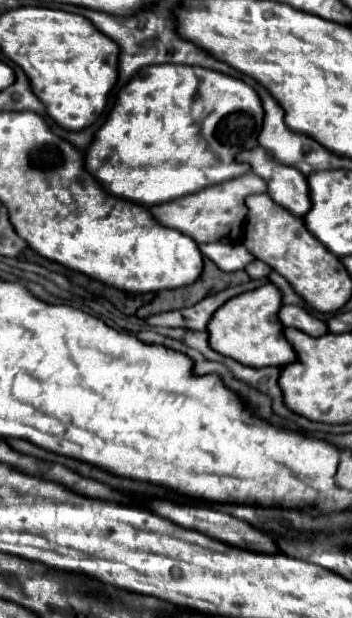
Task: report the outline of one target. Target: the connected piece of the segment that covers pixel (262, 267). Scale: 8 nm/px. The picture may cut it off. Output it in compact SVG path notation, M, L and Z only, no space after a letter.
M253 260L245 270L247 270L247 274L249 274L251 278L255 278L255 280L261 280L261 278L265 278L265 276L271 272L271 268L269 268L265 262L261 262L261 260Z

